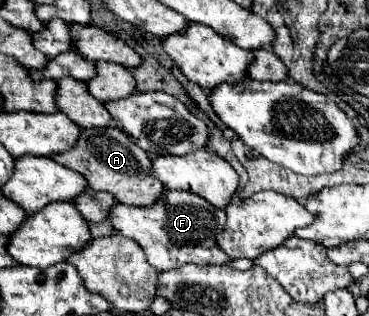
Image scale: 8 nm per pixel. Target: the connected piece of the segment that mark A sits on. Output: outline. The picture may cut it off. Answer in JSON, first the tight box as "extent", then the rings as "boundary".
{"extent":[52,127,164,207],"boundary":[[[116,127],[84,129],[74,149],[60,155],[56,153],[52,155],[52,159],[68,169],[82,173],[94,191],[112,193],[116,201],[124,205],[148,207],[164,191],[162,183],[158,183],[158,179],[150,175],[150,157],[146,155],[146,151],[142,151],[124,131],[118,131]]]}

